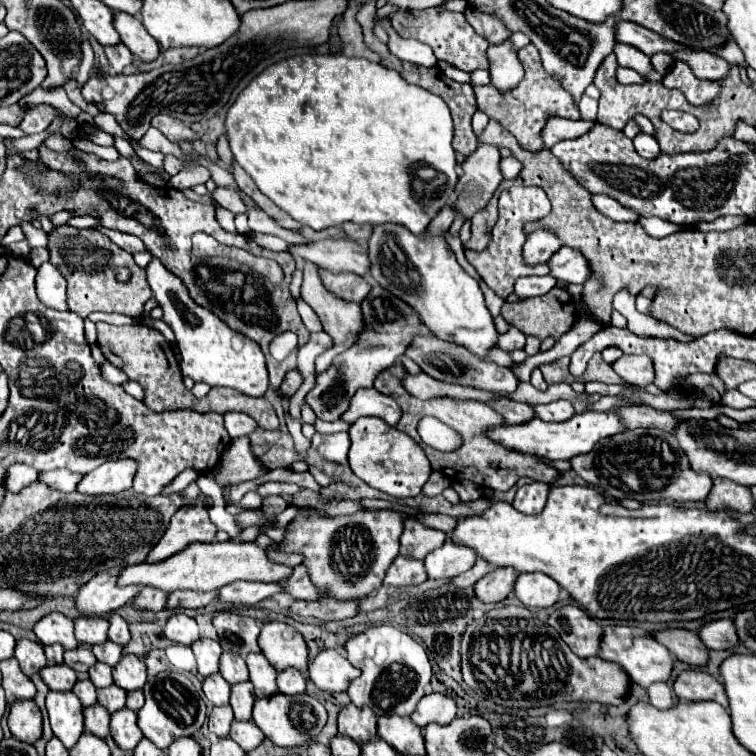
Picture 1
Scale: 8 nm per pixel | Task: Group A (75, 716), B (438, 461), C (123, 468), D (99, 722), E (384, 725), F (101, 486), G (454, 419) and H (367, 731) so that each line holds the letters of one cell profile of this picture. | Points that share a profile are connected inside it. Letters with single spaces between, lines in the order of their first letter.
A
B G
C F
D
E
H

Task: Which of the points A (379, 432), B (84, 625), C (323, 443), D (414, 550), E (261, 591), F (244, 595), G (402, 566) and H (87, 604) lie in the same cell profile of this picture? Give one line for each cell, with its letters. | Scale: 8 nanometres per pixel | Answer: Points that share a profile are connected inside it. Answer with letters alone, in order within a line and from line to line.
A
B
C
D
E F
G
H

